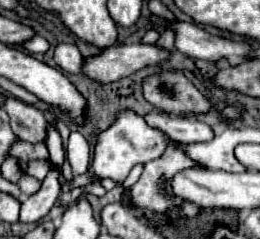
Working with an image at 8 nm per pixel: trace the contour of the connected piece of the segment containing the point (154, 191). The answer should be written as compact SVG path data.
M166 149L166 153L156 159L146 163L140 181L132 187L132 203L136 209L146 207L152 211L170 211L174 205L182 205L182 201L178 201L176 197L166 199L164 191L170 193L168 181L170 177L174 177L174 173L196 165L194 161L190 161L180 149Z

